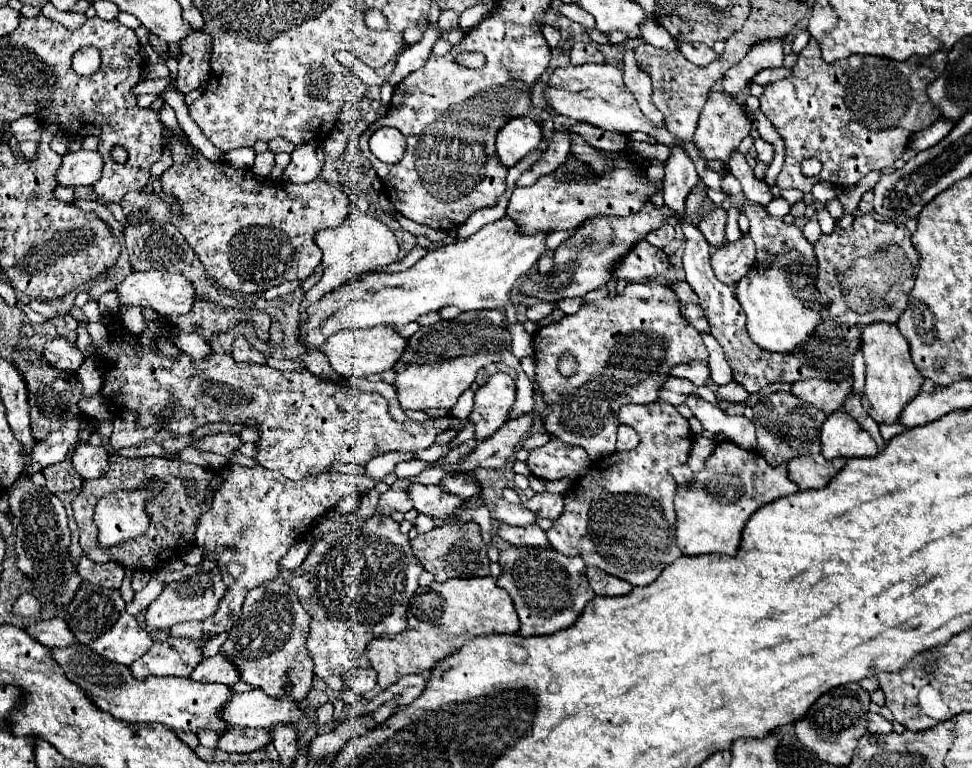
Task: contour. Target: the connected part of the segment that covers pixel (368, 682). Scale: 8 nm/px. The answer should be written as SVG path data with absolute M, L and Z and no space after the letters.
M353 668L343 674L343 690L365 694L375 690L375 686L377 686L377 674L373 668Z

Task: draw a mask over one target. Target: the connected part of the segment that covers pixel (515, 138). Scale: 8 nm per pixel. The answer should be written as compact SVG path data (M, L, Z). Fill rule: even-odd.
M529 116L511 118L511 122L507 122L497 132L495 142L497 142L495 148L497 148L497 156L499 156L501 164L505 168L511 168L523 156L527 156L529 152L533 152L539 146L541 130L539 130L539 124Z

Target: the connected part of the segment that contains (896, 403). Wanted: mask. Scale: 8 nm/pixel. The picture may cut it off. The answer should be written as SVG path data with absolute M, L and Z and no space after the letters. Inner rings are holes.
M873 322L863 328L861 334L861 352L865 356L867 364L867 376L865 376L865 392L863 392L863 404L867 408L867 414L875 422L893 424L897 422L901 410L911 402L923 384L923 374L917 370L917 366L911 360L909 354L909 342L899 332L895 324L887 322Z

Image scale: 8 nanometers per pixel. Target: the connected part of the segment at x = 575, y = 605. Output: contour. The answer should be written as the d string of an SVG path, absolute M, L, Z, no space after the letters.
M511 546L499 554L499 566L503 572L497 578L497 586L513 598L521 620L519 636L541 636L565 630L579 618L585 604L595 598L585 576L587 566L579 556L565 556L553 548Z

